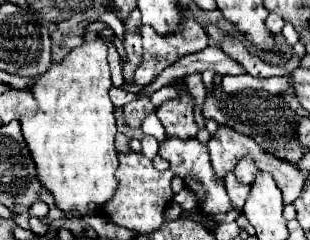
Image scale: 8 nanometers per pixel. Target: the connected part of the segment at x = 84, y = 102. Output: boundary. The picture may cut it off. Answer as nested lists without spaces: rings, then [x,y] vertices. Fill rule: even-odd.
[[[103,38],[93,42],[85,42],[73,48],[61,62],[51,62],[47,72],[37,76],[31,86],[31,94],[39,104],[35,116],[21,120],[25,142],[31,150],[31,156],[37,166],[37,176],[43,186],[51,190],[55,196],[57,208],[65,212],[67,218],[83,216],[83,214],[99,214],[101,206],[115,194],[117,180],[117,152],[115,152],[115,106],[109,100],[111,88],[111,70],[107,62],[107,44]]]

